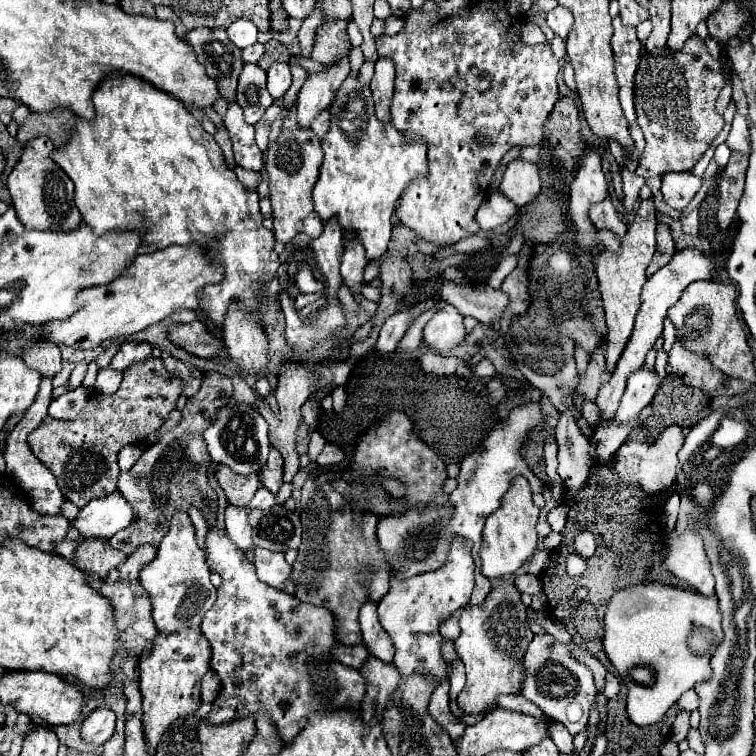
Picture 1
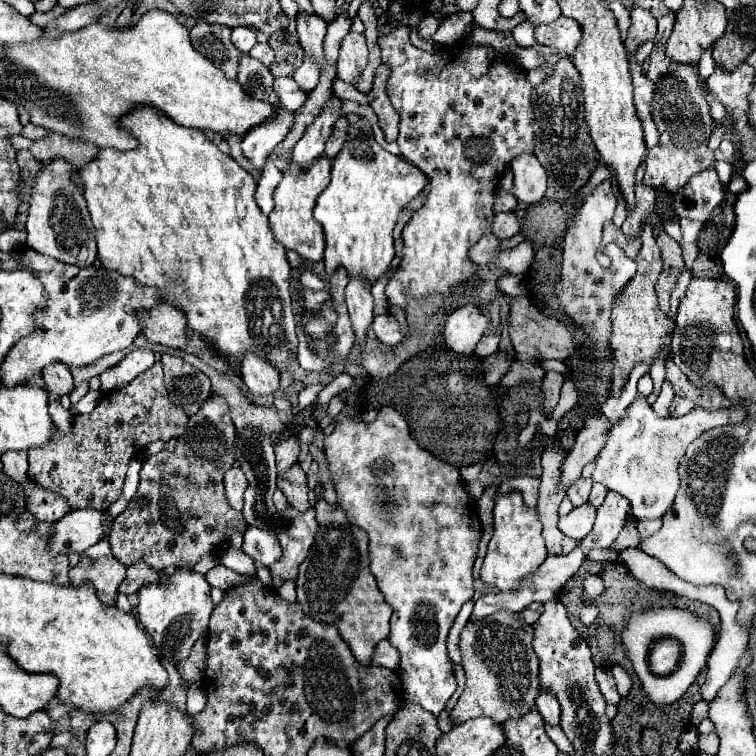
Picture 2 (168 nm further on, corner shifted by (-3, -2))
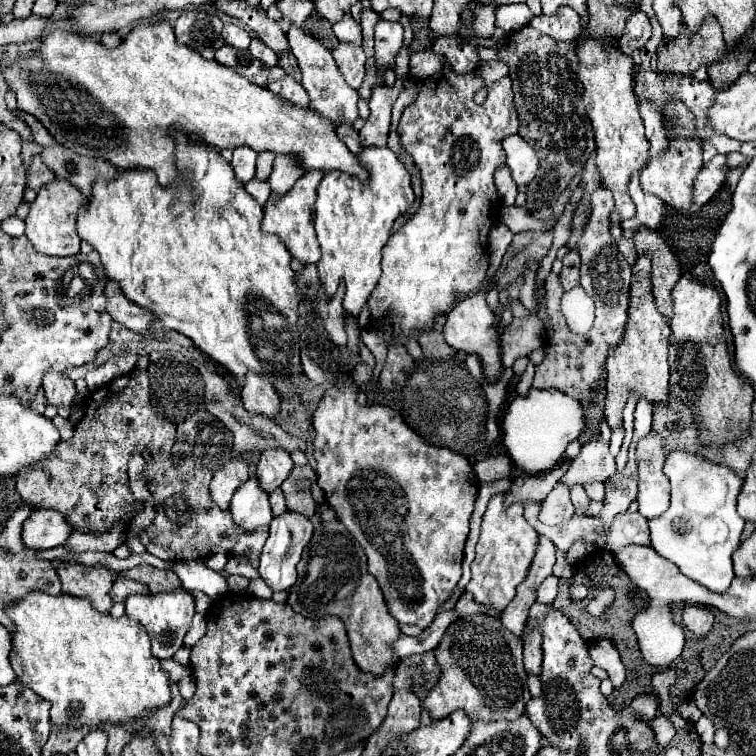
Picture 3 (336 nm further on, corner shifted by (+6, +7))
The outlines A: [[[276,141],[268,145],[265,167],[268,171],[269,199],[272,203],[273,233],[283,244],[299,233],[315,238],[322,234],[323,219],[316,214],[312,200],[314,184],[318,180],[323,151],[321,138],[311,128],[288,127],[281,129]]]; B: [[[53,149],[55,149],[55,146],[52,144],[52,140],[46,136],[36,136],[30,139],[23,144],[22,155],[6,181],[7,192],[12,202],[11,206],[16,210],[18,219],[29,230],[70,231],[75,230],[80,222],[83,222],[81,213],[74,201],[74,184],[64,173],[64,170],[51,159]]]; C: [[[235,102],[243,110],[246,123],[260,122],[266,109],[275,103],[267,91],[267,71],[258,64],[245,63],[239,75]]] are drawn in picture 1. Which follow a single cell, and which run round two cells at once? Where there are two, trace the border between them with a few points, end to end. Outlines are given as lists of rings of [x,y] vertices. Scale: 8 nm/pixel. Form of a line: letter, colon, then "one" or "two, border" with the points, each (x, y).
A: one
B: one
C: one

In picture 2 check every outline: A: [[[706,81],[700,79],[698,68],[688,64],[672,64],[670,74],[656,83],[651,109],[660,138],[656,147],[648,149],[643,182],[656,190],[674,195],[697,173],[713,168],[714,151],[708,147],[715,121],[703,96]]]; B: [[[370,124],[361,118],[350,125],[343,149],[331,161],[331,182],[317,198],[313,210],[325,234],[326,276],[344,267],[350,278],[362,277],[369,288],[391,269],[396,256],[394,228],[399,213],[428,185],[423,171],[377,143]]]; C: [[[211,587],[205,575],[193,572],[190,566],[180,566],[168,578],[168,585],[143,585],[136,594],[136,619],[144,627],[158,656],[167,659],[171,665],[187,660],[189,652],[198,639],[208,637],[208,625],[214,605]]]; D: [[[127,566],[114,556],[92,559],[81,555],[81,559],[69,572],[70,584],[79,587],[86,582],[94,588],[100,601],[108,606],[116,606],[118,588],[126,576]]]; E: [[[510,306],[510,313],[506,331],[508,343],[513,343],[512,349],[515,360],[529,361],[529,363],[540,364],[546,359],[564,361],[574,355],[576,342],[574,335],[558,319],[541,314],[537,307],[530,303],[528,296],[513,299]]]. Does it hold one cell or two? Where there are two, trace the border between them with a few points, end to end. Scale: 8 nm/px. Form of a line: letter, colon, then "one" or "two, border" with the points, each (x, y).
A: one
B: one
C: one
D: one
E: one

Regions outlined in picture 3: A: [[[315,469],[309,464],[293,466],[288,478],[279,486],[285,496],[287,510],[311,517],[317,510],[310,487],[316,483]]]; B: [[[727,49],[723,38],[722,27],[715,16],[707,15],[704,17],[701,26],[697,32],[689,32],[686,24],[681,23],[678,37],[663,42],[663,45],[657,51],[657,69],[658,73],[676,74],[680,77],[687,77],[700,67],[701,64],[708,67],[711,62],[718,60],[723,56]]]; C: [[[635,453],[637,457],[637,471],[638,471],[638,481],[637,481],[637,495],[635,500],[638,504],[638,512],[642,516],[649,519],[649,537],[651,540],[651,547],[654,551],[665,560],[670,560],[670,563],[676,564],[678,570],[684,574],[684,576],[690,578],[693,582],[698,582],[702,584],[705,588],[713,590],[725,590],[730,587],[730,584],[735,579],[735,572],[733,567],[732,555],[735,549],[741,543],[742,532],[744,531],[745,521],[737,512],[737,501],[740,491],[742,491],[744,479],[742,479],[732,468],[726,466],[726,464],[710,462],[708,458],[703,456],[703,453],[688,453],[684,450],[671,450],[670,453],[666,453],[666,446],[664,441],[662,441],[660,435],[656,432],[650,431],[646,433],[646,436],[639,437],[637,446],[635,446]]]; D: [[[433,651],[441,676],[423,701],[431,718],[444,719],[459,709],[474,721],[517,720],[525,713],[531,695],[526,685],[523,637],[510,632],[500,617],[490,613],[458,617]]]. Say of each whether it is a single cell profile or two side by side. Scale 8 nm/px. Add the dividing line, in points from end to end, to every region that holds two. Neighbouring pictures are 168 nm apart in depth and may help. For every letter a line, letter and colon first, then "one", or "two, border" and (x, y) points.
A: one
B: one
C: two, border (667, 453), (663, 469), (670, 484), (669, 504), (663, 512), (649, 519)
D: one

